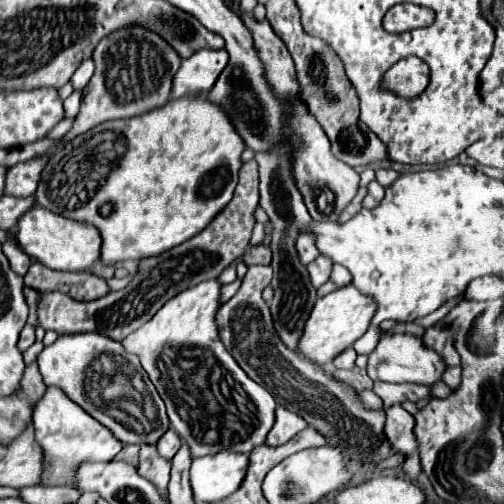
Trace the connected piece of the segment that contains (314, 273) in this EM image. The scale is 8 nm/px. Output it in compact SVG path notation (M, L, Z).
M320 254L314 262L310 262L308 266L308 272L310 272L310 278L312 278L312 284L314 288L320 288L324 282L328 282L330 278L330 272L332 272L332 260L324 254Z

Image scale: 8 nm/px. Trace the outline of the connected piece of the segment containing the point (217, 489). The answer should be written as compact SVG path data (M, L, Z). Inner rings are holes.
M222 450L192 460L190 484L196 502L218 502L234 494L246 476L246 454Z

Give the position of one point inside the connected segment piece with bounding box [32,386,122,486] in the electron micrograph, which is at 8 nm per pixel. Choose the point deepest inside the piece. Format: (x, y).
(68, 436)

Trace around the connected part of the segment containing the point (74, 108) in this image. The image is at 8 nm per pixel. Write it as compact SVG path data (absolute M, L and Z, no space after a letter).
M72 92L66 100L64 100L64 118L74 118L78 114L80 108L80 92Z

